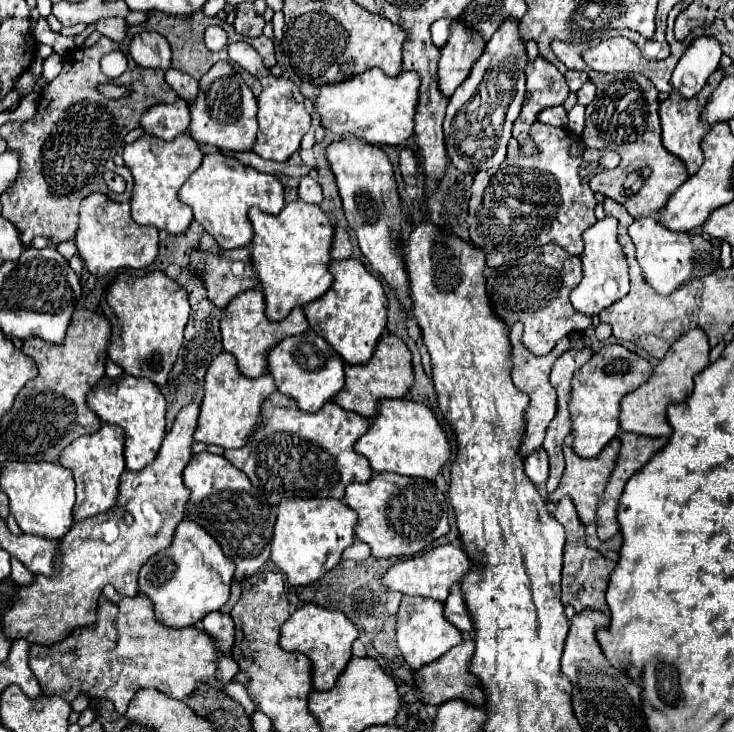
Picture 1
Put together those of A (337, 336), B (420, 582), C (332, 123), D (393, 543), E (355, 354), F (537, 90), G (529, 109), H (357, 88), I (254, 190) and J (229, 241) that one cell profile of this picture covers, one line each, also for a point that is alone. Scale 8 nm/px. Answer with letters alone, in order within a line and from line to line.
A E
B
C H
D
F G
I J

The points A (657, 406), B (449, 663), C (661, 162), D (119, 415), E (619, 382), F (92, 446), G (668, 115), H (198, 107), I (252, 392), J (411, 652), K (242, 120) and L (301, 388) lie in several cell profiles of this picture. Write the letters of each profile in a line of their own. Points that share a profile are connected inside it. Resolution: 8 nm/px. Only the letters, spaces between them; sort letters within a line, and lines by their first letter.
A
B
C
D
E
F
G
H K
I
J
L

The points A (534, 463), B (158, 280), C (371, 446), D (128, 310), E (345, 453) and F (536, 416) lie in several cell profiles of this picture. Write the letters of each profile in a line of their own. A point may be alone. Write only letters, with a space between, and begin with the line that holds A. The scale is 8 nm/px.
A
B D
C
E
F

